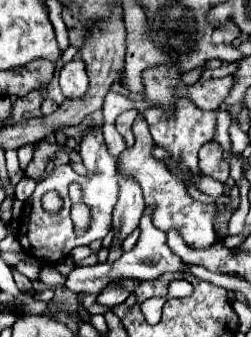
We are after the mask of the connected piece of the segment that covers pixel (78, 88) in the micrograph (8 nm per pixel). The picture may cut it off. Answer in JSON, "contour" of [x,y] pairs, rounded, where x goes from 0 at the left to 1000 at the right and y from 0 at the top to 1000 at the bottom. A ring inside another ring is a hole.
{"contour":[[[283,181],[275,193],[243,199],[235,246],[243,246],[243,270],[267,294],[339,288],[339,276],[355,264],[355,234],[347,234],[347,217],[339,217],[331,181]]]}

